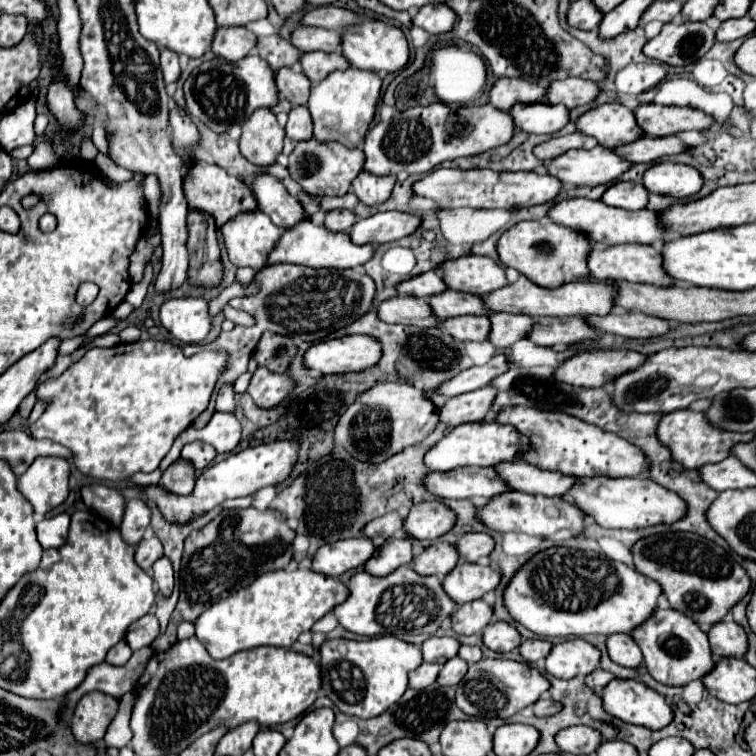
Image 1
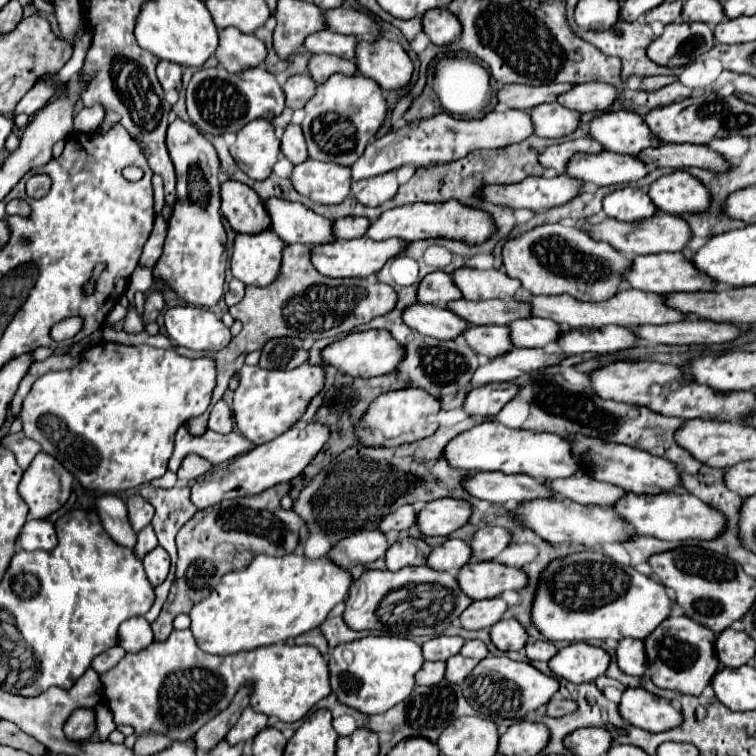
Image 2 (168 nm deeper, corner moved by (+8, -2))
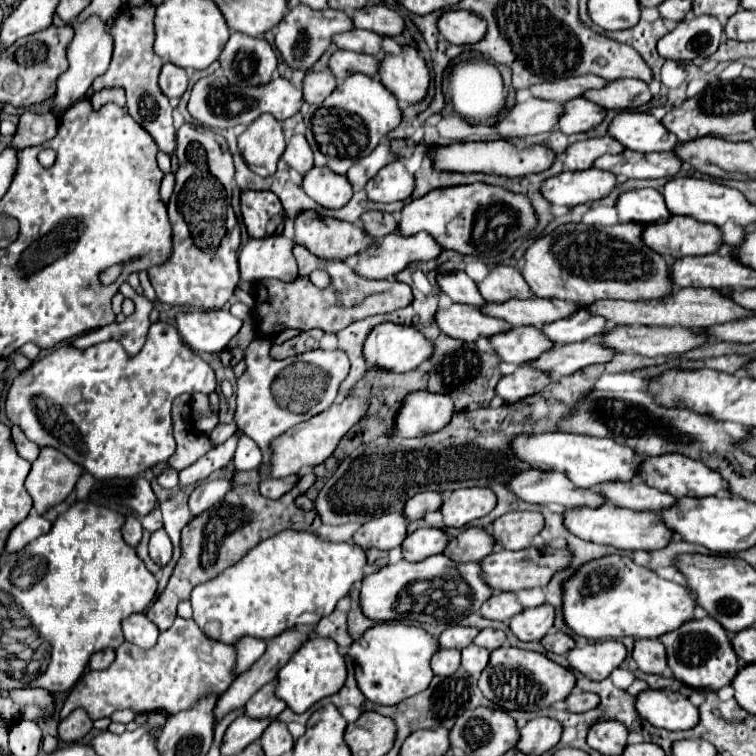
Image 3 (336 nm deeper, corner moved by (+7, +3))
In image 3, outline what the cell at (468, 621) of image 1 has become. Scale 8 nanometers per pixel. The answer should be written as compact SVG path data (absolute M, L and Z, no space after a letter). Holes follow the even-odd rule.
M495 592L489 600L485 600L479 614L489 620L505 622L505 620L513 618L515 614L519 614L521 610L523 610L523 606L517 602L517 596L513 592Z

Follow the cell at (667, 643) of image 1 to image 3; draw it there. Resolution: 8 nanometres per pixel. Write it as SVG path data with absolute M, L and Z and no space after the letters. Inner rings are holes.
M701 618L701 620L689 620L687 624L679 626L673 632L667 632L659 638L659 642L665 646L667 652L667 666L671 668L673 676L687 684L689 688L697 690L719 690L727 684L731 684L733 676L737 674L737 656L733 648L729 648L729 636L725 628L717 624L713 618Z

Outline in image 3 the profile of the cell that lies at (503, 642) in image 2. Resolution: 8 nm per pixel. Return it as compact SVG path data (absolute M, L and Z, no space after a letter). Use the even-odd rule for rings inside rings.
M543 604L537 608L527 608L525 612L513 616L509 620L509 628L523 642L541 640L541 636L545 636L547 630L553 626L553 618L555 618L555 610Z

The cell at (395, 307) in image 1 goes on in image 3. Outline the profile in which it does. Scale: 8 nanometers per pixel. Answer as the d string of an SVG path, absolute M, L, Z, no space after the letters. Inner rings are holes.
M469 304L439 308L435 312L435 320L443 334L465 342L475 342L479 336L493 336L511 328L509 324L505 324L505 320L483 316L475 306Z

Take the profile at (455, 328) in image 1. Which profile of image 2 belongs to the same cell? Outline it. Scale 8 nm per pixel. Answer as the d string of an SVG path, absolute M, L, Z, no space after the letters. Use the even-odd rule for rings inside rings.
M470 325L464 331L464 337L466 337L468 345L476 353L486 355L488 359L500 357L500 355L508 353L508 349L514 349L508 327L498 327L498 325L482 325L482 327L476 327L476 325Z

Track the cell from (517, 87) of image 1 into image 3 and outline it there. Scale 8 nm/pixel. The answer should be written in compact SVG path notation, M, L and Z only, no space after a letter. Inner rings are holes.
M569 76L569 78L563 78L563 80L555 80L555 82L535 84L535 86L529 88L529 92L535 98L565 104L567 100L581 96L585 90L601 88L605 84L607 84L607 80L603 80L599 76Z

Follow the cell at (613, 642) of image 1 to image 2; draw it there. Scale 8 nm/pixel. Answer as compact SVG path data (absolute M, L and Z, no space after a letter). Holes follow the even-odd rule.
M624 639L616 649L618 665L624 673L642 677L648 671L648 659L644 653L644 643L640 639Z

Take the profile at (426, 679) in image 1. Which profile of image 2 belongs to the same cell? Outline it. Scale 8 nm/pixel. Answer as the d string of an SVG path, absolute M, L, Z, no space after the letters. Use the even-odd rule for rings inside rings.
M426 661L422 669L416 673L416 685L436 685L444 679L446 663L444 661Z

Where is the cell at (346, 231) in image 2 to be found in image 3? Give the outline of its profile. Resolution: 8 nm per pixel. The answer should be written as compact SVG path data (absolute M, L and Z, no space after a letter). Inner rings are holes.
M379 210L365 212L361 216L361 222L363 222L363 230L369 232L369 236L373 236L373 238L387 236L387 234L395 232L395 228L397 228L397 220L391 214L379 212Z

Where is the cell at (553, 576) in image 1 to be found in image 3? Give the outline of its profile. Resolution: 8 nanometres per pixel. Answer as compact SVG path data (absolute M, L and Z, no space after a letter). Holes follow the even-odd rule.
M609 554L603 558L589 560L587 564L579 566L577 572L563 582L563 620L569 630L583 638L591 640L617 640L625 636L633 638L659 638L665 632L671 632L679 628L683 622L693 618L693 608L695 608L695 598L691 592L675 582L659 578L653 570L643 568L635 564L629 556L619 556L619 554Z

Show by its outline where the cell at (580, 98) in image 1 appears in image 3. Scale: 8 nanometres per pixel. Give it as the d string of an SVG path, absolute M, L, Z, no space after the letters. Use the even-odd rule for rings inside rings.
M613 80L603 88L593 88L583 94L583 98L599 104L605 110L633 110L651 100L649 88L641 80Z

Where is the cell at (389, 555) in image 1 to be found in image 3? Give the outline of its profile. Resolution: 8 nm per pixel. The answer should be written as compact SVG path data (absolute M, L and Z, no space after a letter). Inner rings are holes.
M419 528L403 540L401 550L403 550L405 560L419 562L419 560L425 560L433 554L443 552L445 544L447 544L447 536L441 530L437 530L437 528Z

